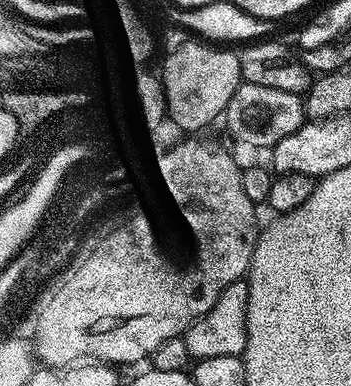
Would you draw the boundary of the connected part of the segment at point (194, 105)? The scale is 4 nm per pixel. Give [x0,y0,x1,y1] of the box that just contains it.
[164,41,244,133]

